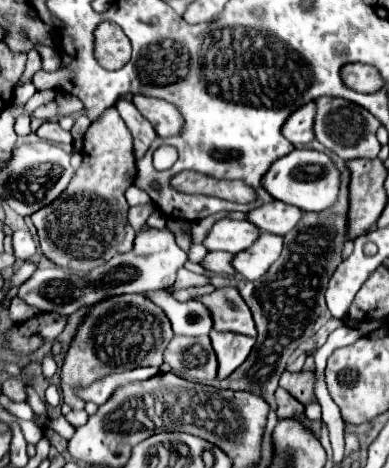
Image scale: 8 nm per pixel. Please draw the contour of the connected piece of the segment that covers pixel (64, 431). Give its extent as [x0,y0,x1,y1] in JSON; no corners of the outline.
[50,416,75,441]

